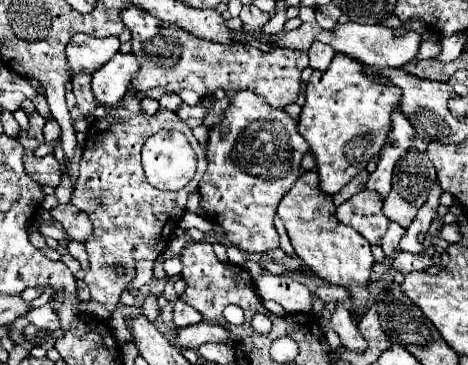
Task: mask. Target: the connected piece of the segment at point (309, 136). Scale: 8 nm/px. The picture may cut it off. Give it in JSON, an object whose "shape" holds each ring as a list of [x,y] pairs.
{"shape":[[[336,55],[330,63],[330,69],[324,73],[314,71],[306,85],[306,103],[298,119],[298,131],[308,141],[310,153],[316,159],[316,171],[320,177],[320,189],[328,195],[336,195],[346,183],[350,183],[360,171],[366,169],[368,161],[382,151],[384,141],[390,133],[390,115],[400,101],[400,89],[384,85],[364,73],[364,65],[354,61],[348,55]]]}

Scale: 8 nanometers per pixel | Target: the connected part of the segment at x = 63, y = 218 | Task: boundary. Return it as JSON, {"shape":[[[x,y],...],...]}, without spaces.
{"shape":[[[70,203],[68,205],[56,205],[54,209],[50,209],[50,215],[56,221],[60,221],[62,227],[66,229],[66,239],[58,241],[60,247],[66,247],[70,241],[84,243],[92,233],[92,223],[90,223],[88,215]]]}

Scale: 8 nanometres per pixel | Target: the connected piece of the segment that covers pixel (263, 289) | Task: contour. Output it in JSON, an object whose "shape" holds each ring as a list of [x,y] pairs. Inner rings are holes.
{"shape":[[[260,275],[254,277],[256,293],[262,297],[262,301],[276,301],[280,303],[288,313],[310,313],[312,307],[312,293],[302,283],[290,279],[290,277],[278,277],[278,275]]]}

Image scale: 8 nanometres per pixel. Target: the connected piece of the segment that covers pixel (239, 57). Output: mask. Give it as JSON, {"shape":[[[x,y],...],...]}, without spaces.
{"shape":[[[124,7],[120,11],[124,25],[132,31],[132,53],[138,57],[140,71],[132,79],[132,87],[144,93],[152,87],[162,85],[168,93],[180,89],[192,89],[200,97],[214,95],[216,89],[222,91],[242,91],[250,89],[262,95],[272,107],[286,107],[300,95],[300,73],[308,67],[308,55],[304,51],[272,49],[268,53],[256,47],[242,45],[222,45],[198,39],[184,29],[164,23],[138,7]]]}

